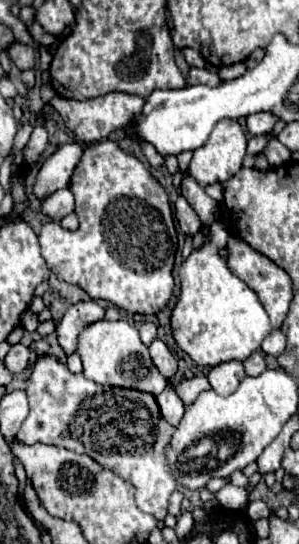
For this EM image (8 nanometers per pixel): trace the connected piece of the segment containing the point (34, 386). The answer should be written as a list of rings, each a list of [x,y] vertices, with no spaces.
[[[39,356],[35,362],[35,370],[27,382],[27,400],[29,400],[29,416],[21,424],[17,432],[17,440],[21,444],[55,444],[67,450],[87,454],[103,468],[113,470],[119,478],[131,482],[137,490],[137,506],[143,512],[153,514],[157,520],[163,520],[167,514],[167,500],[175,490],[175,480],[167,472],[165,464],[165,446],[173,436],[173,426],[167,424],[159,412],[159,406],[151,394],[127,388],[111,388],[95,384],[87,380],[83,374],[69,372],[67,364],[53,356]]]

